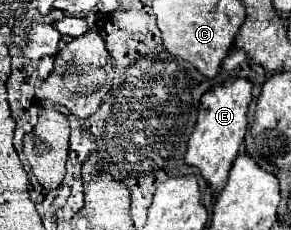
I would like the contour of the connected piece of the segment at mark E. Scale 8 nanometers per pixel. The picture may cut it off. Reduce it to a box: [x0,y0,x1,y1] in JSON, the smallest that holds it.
[185,79,253,193]

